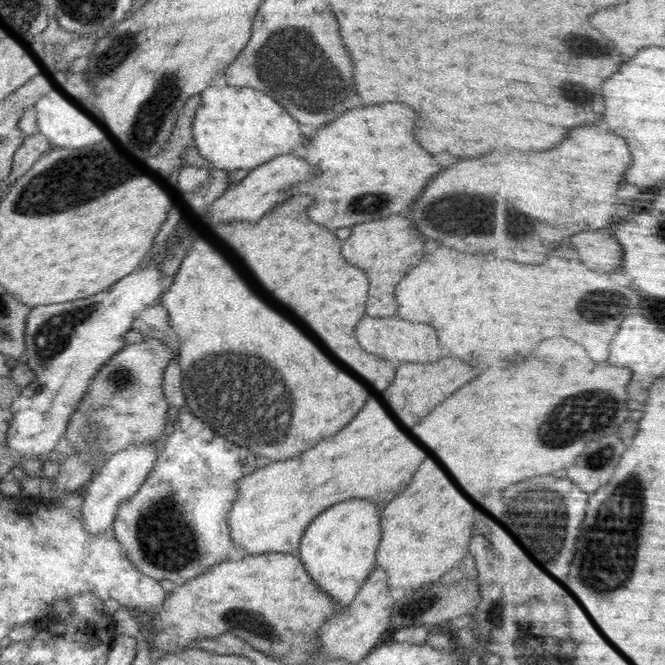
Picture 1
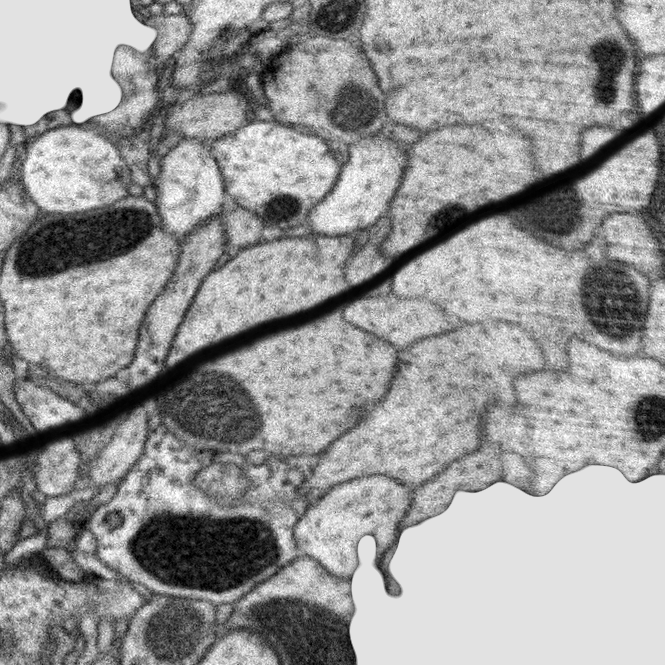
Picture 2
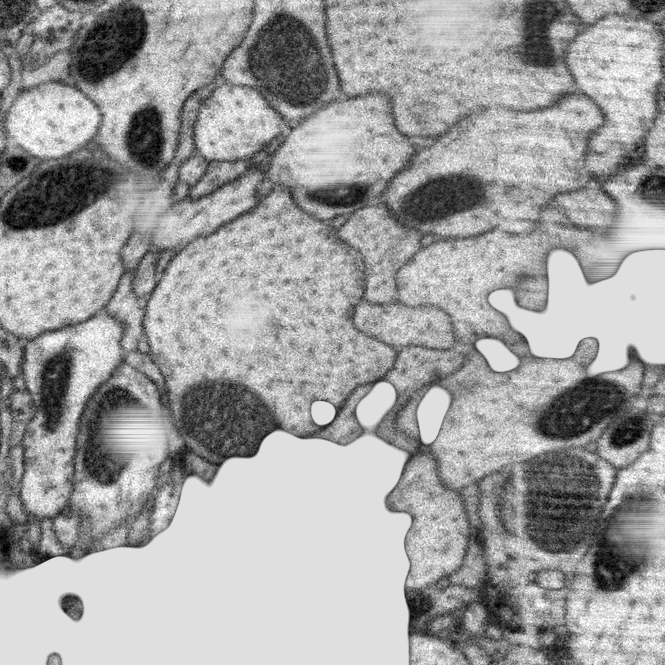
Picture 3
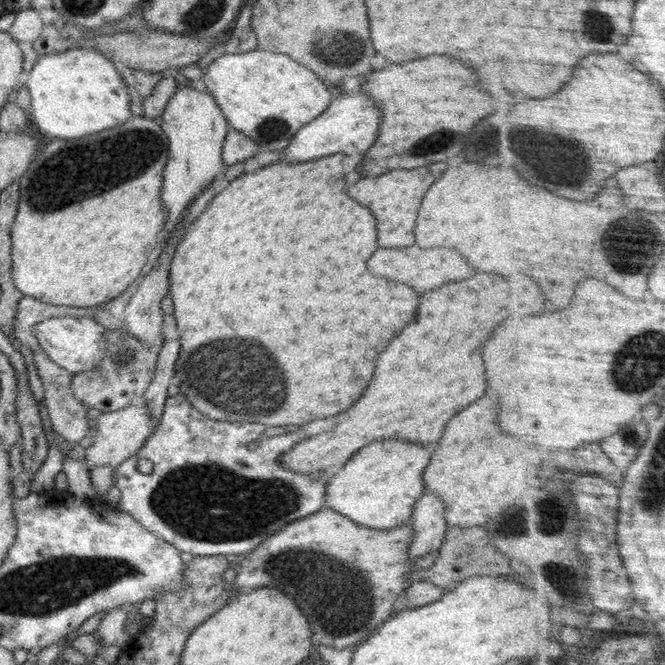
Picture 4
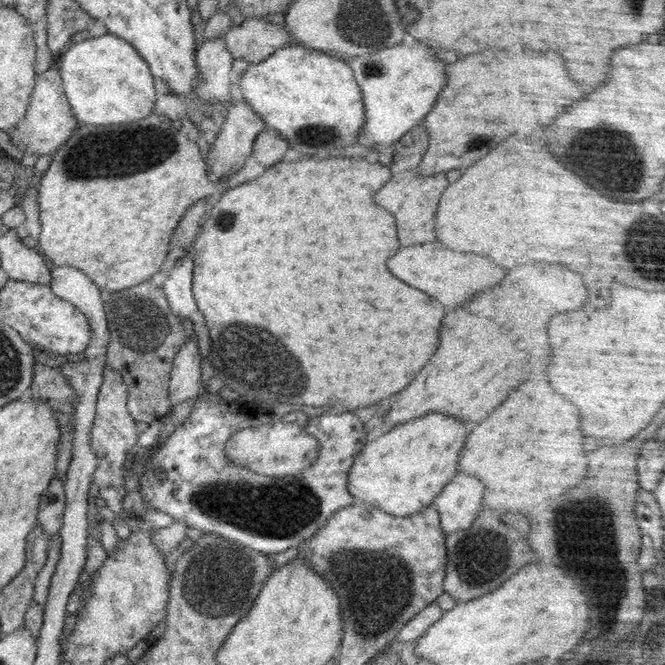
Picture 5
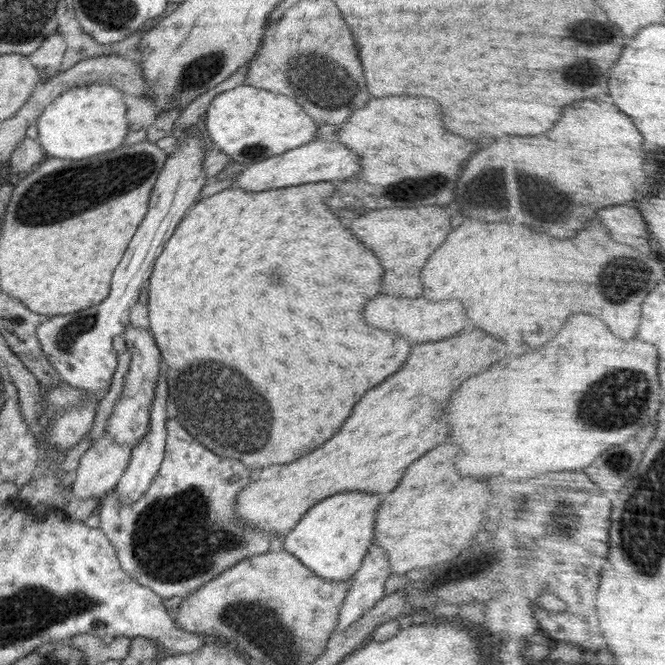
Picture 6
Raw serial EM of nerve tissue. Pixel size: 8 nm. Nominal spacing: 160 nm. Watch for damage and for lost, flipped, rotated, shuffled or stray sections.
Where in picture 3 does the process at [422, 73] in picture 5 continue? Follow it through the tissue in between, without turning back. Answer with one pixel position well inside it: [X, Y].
[186, 219]

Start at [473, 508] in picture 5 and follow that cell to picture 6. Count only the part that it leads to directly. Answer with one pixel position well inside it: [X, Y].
[367, 589]

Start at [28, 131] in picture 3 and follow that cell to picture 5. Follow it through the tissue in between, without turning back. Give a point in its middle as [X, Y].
[107, 83]

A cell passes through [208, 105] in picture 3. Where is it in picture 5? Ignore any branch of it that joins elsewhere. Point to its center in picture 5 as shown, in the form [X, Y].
[314, 102]

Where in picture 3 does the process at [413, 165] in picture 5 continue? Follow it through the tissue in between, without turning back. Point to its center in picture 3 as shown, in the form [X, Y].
[387, 246]

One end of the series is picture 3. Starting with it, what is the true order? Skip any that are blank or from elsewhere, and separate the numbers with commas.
3, 1, 6, 4, 2, 5

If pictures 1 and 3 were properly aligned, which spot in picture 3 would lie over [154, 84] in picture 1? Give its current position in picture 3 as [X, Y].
[153, 78]

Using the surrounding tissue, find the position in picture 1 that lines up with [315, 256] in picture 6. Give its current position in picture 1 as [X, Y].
[320, 282]

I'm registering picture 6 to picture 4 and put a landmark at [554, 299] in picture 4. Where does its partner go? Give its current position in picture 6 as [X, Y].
[549, 335]

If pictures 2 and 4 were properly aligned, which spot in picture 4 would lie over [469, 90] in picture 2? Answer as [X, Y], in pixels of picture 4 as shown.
[463, 19]

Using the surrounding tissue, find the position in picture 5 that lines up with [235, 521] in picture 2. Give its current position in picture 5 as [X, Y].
[278, 477]

